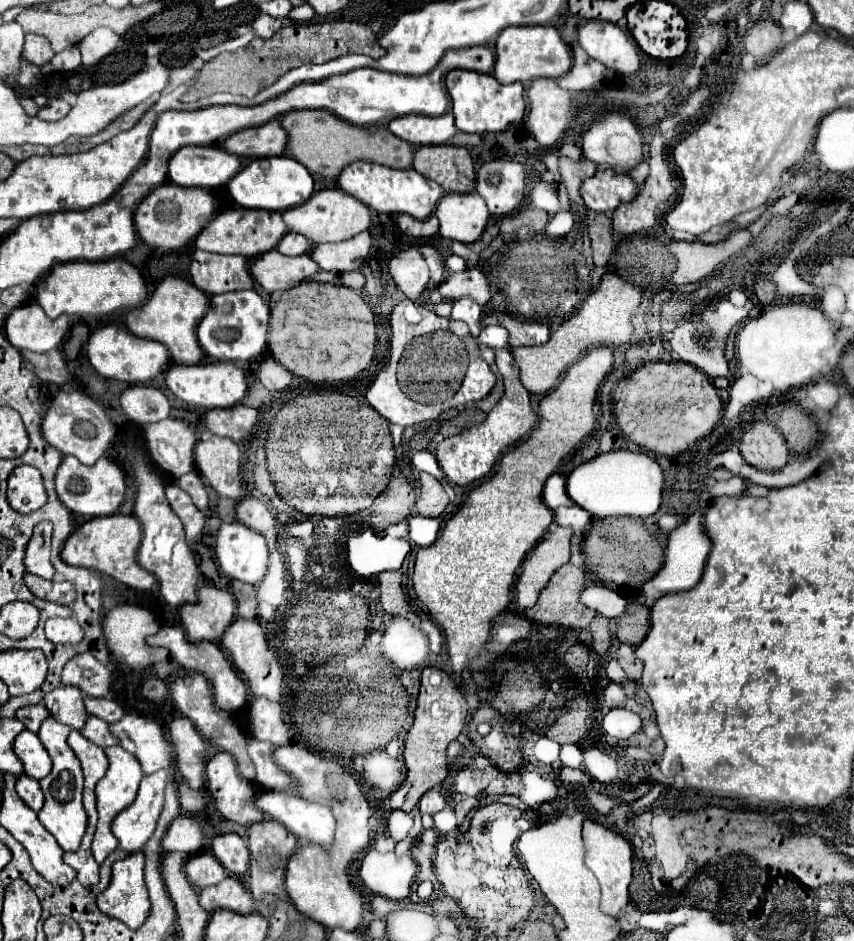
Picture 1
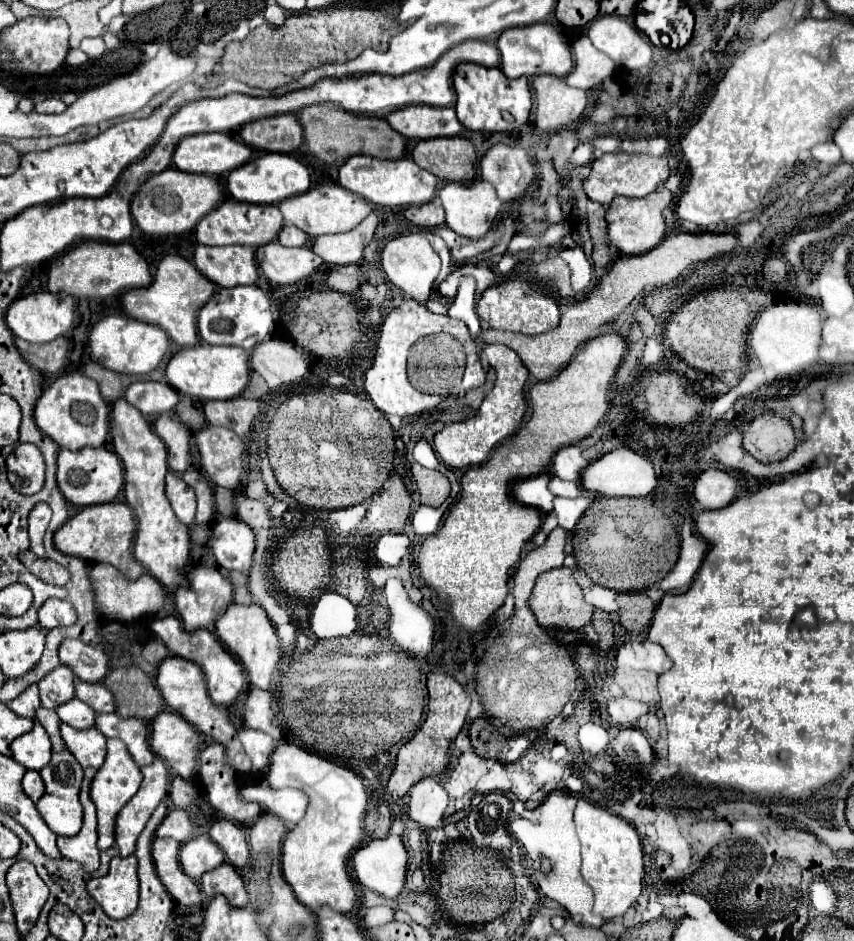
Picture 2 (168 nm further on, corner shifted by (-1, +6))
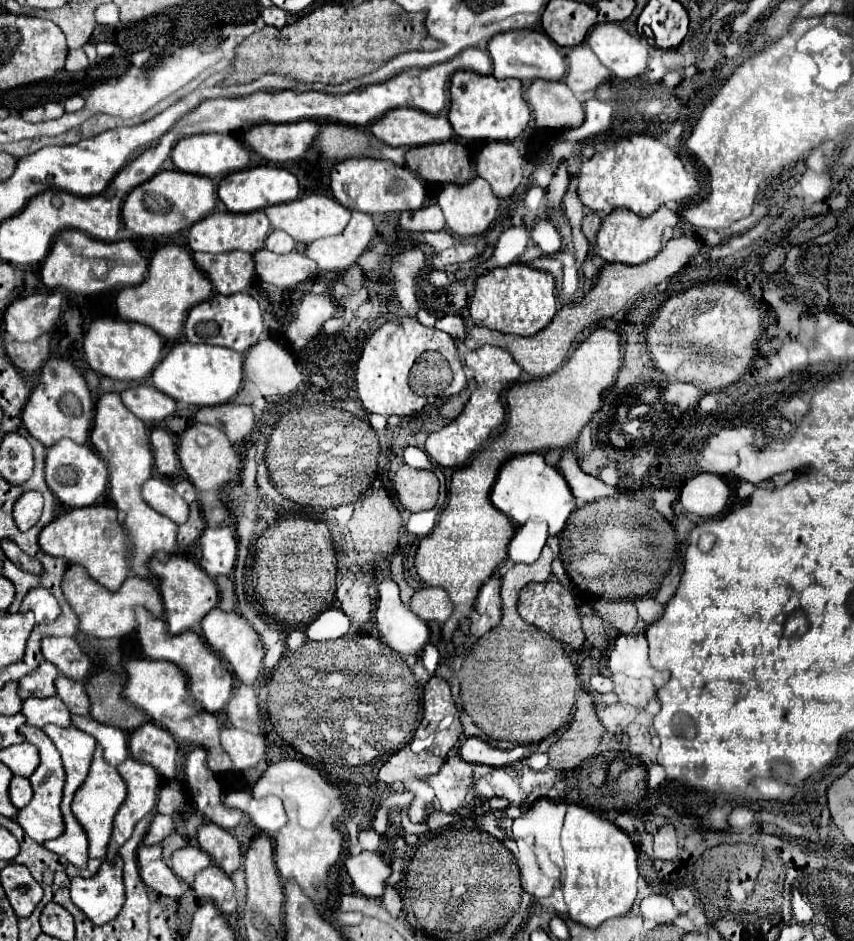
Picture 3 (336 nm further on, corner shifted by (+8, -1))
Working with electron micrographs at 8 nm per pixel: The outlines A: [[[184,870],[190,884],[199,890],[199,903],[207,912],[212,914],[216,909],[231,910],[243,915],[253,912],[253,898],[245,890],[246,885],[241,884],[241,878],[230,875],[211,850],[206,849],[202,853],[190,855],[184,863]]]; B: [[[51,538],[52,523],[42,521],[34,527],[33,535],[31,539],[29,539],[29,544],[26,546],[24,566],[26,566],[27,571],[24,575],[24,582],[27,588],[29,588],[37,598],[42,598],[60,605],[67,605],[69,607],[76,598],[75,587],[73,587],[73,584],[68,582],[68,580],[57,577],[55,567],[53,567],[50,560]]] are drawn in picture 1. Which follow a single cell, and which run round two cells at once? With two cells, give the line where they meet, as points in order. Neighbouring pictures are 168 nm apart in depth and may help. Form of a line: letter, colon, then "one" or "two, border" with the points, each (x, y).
A: two, border (229, 874), (216, 884), (207, 885), (199, 890)
B: two, border (26, 572), (29, 571), (47, 579), (57, 577)

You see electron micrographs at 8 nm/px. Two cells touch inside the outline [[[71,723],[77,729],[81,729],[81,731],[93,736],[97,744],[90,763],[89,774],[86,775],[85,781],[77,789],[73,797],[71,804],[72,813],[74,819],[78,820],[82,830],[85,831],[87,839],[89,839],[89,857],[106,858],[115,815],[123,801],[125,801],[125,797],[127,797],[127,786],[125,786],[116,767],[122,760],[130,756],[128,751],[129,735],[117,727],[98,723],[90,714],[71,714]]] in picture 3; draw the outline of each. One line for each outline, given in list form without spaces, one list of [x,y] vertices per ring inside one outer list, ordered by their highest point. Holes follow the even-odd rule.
[[[71,714],[71,723],[77,729],[81,729],[95,738],[96,744],[102,747],[103,758],[105,758],[106,763],[109,763],[109,766],[117,767],[122,760],[129,758],[129,735],[121,729],[98,723],[90,714]]]
[[[96,745],[93,758],[89,767],[89,774],[86,775],[81,787],[75,792],[71,809],[74,819],[78,820],[82,830],[87,835],[89,857],[105,857],[107,846],[113,830],[115,815],[123,801],[127,797],[127,786],[119,775],[116,767],[109,766],[102,755],[102,747]]]

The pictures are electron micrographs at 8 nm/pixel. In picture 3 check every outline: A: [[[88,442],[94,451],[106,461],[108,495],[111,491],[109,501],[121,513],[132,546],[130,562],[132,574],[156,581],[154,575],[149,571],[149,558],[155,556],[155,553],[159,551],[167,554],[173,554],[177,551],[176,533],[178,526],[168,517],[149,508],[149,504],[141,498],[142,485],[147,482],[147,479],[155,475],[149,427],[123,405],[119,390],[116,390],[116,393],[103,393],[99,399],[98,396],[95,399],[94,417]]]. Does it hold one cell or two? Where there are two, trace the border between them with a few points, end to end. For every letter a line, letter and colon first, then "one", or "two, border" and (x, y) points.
A: one

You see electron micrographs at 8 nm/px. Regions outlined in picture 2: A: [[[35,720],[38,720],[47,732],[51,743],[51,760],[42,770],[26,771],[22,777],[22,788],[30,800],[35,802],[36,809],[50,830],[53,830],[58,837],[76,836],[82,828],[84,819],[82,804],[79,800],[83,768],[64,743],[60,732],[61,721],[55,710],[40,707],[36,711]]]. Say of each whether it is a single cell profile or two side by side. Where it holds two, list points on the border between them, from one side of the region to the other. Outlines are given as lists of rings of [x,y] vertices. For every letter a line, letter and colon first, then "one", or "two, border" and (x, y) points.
A: two, border (39, 771), (38, 773), (44, 784), (44, 791), (35, 803)

